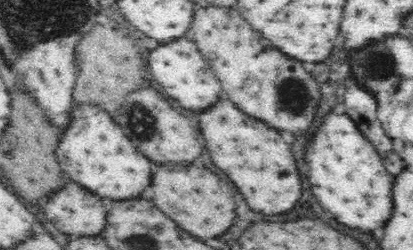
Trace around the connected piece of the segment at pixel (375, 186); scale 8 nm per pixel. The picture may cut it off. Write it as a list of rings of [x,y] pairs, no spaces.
[[[328,113],[314,137],[308,139],[304,159],[310,167],[308,179],[312,193],[318,197],[320,205],[328,209],[340,223],[348,227],[360,227],[362,231],[374,231],[388,221],[392,211],[394,175],[384,169],[374,145],[364,139],[348,115]]]

